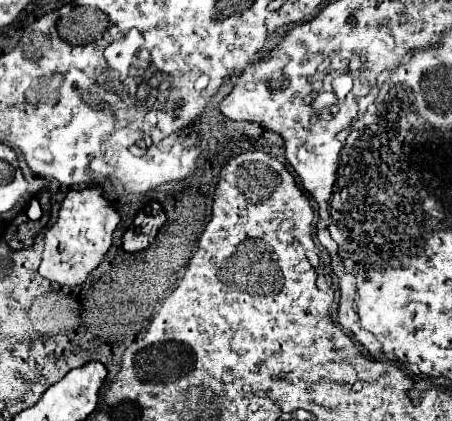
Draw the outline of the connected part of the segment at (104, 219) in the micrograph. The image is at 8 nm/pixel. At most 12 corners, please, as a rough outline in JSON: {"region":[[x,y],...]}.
{"region":[[100,188],[72,190],[44,236],[40,276],[80,286],[120,214]]}

